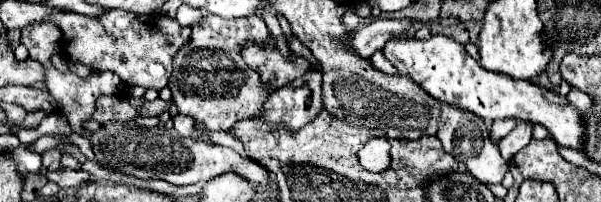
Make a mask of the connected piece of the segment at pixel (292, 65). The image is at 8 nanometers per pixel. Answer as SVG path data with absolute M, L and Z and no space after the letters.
M270 35L264 43L256 41L244 41L240 49L246 65L262 75L264 81L272 83L272 87L280 89L282 85L294 81L296 77L302 77L302 73L310 71L310 61L306 57L300 57L292 53L292 59L286 59L280 49L274 35Z

